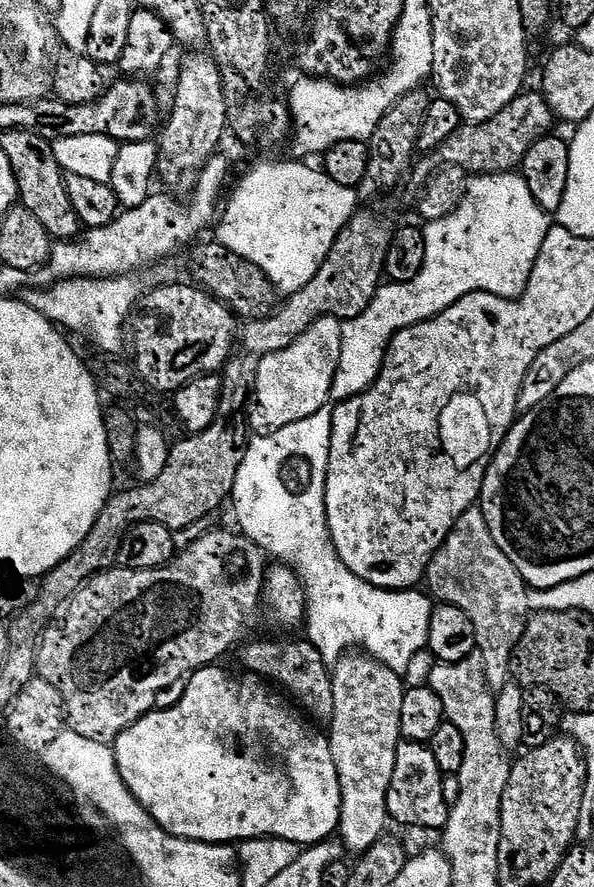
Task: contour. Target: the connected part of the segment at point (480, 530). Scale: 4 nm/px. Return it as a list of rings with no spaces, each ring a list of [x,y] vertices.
[[[478,504],[472,505],[463,512],[462,518],[455,523],[453,530],[445,538],[443,546],[432,556],[425,572],[424,582],[431,590],[429,593],[441,603],[454,605],[456,608],[464,610],[473,616],[479,625],[494,626],[498,622],[495,616],[494,600],[482,585],[474,586],[470,580],[473,574],[484,585],[490,588],[496,586],[497,590],[500,591],[498,600],[500,613],[513,613],[516,616],[525,615],[524,617],[536,613],[536,604],[532,604],[531,591],[514,564],[510,562],[506,554],[502,554],[498,545],[493,541]]]

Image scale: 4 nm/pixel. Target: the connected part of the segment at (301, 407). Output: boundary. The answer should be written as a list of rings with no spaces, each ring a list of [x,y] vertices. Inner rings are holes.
[[[323,316],[315,320],[297,340],[290,342],[290,346],[286,346],[286,350],[278,350],[269,356],[259,357],[257,364],[260,365],[254,368],[255,380],[252,383],[250,403],[246,408],[253,433],[277,432],[282,426],[302,422],[302,418],[310,418],[310,414],[314,414],[329,400],[335,370],[339,366],[340,325],[341,321],[336,317]]]

